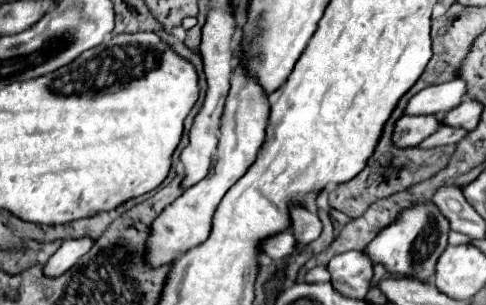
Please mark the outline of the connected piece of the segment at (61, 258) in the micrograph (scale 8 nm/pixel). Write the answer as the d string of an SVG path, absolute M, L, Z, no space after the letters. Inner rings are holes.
M70 239L64 241L60 245L60 249L48 259L48 263L44 265L44 275L50 279L56 279L60 275L64 275L66 271L70 271L82 255L86 255L86 251L90 251L92 241L90 239Z

